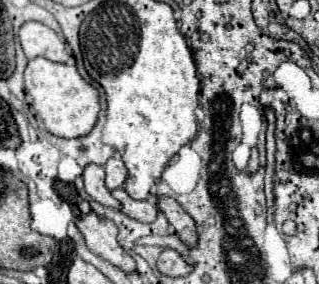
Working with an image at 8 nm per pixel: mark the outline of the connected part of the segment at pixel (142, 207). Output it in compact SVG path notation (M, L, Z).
M113 190L111 192L119 202L121 202L121 206L123 206L123 212L127 214L127 216L131 216L131 218L135 218L135 220L139 220L139 222L153 222L155 218L157 218L157 214L159 214L159 210L157 210L157 204L153 202L153 200L133 200L125 190Z

